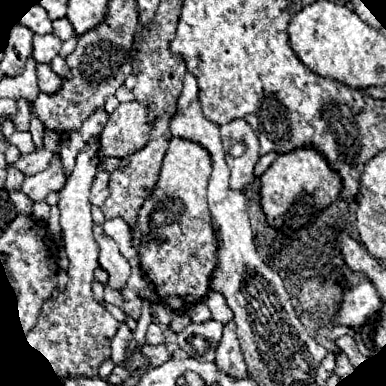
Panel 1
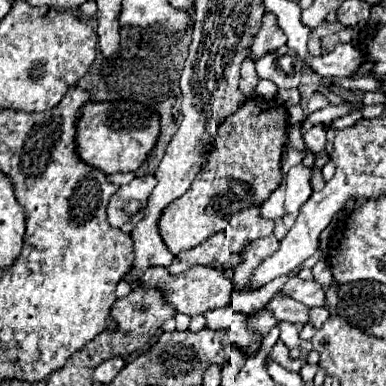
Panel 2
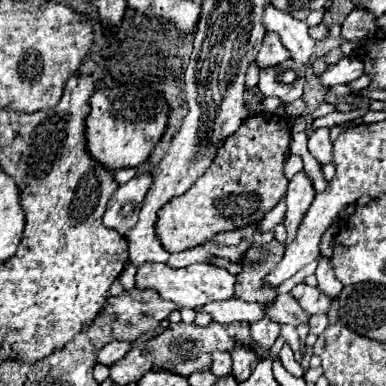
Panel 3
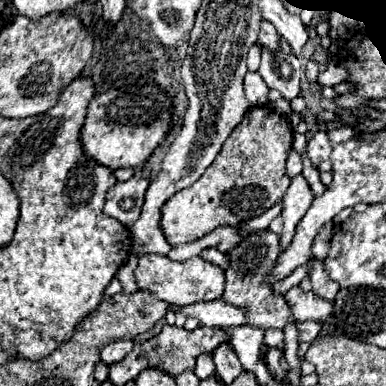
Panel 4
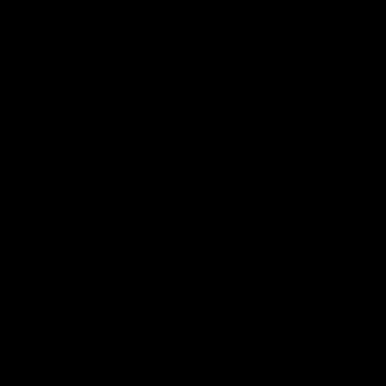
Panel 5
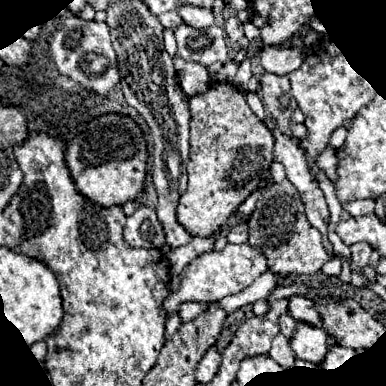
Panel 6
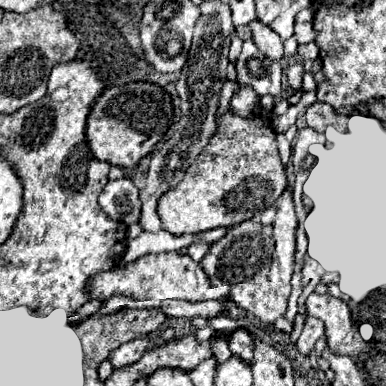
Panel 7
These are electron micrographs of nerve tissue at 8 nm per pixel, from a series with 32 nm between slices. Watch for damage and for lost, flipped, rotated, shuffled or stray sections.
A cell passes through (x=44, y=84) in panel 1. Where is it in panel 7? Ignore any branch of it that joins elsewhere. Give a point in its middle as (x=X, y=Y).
(x=242, y=343)

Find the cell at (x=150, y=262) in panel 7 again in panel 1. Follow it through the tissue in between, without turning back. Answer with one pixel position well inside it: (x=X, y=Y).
(x=127, y=129)

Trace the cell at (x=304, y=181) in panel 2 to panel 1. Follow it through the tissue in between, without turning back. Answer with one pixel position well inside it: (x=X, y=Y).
(x=117, y=268)

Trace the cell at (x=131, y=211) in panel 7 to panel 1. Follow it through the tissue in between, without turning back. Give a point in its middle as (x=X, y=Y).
(x=239, y=142)

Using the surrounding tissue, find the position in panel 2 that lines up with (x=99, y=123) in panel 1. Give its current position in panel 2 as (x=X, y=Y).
(x=219, y=314)

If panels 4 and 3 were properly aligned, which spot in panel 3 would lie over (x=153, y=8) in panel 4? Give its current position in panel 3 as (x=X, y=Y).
(x=161, y=11)

